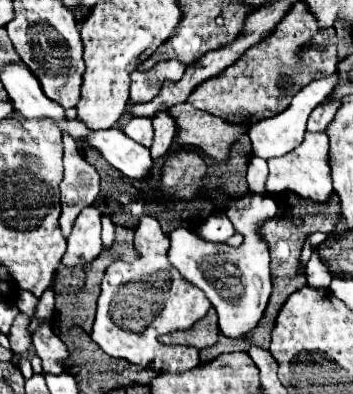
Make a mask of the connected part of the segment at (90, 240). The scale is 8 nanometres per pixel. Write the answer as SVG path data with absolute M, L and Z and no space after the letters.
M91 205L85 207L67 239L67 251L63 255L63 265L75 267L93 261L103 251L101 243L101 211Z

